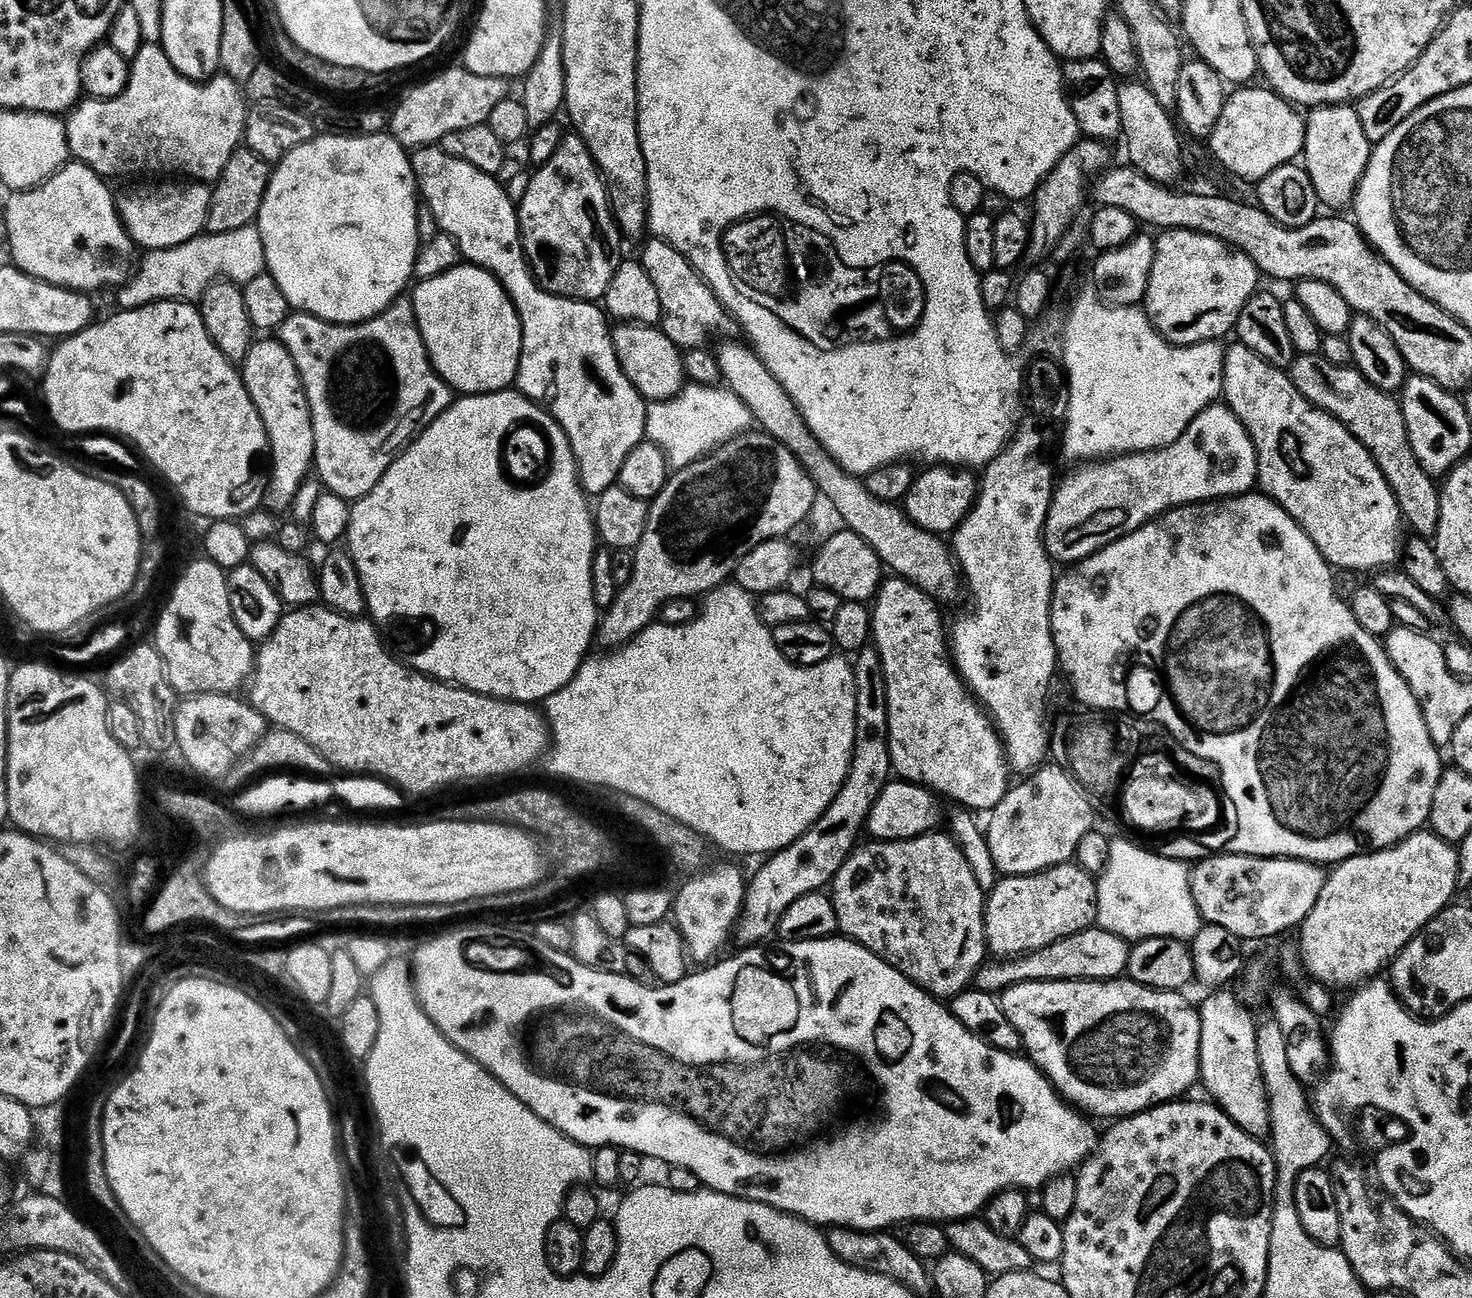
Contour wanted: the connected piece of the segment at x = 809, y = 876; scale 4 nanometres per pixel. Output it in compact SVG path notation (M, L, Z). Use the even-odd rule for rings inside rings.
M874 648L863 649L857 655L856 665L853 665L852 671L855 674L855 682L856 682L856 728L855 728L855 750L852 752L852 764L851 770L848 772L848 778L846 782L843 784L842 790L835 796L834 802L830 804L830 806L824 811L823 815L820 816L818 822L810 828L806 835L799 836L792 844L788 844L787 847L783 848L780 852L771 853L767 857L768 860L764 865L761 866L760 869L756 872L756 877L751 877L750 885L748 887L748 894L744 899L744 910L740 914L740 923L736 926L734 930L735 939L740 940L748 940L744 942L764 942L764 939L767 938L768 935L775 933L777 929L780 927L780 919L782 918L782 914L786 914L786 910L790 910L790 906L794 906L794 902L798 898L802 898L806 894L810 894L811 892L819 892L821 890L827 889L829 885L832 883L832 879L838 874L838 870L842 870L842 866L844 865L840 858L845 856L847 859L855 852L857 846L859 845L858 838L861 834L863 835L865 826L867 825L868 816L870 810L874 806L874 802L877 801L877 798L881 796L882 790L885 788L886 784L891 781L894 769L892 766L892 755L889 753L889 710L888 710L888 687L885 682L885 674L884 674L884 664L881 662L880 654Z

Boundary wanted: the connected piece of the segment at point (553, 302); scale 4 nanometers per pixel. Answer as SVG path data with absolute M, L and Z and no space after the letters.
M440 146L417 148L411 153L411 158L412 168L416 172L419 195L422 197L423 203L430 210L434 210L434 218L438 222L441 233L449 236L453 242L457 244L461 257L463 257L469 265L476 265L480 268L485 268L488 272L492 272L515 304L517 313L520 316L521 328L524 331L524 345L521 346L520 371L518 377L519 391L527 396L529 400L543 406L562 426L562 430L568 436L572 452L576 456L580 483L585 493L592 498L599 497L601 492L613 487L613 485L619 481L622 462L626 462L630 450L634 450L634 446L638 446L645 439L649 409L649 405L646 403L644 397L640 395L640 391L630 382L630 378L626 378L626 374L618 362L616 351L612 345L609 317L605 315L595 303L587 300L567 300L564 296L556 296L553 292L548 292L547 289L540 284L539 280L536 279L535 273L532 272L532 265L529 263L528 255L524 252L524 241L520 238L520 214L517 205L514 203L514 200L508 197L507 190L499 184L501 181L497 179L497 177L486 174L474 166L470 166L470 162L462 162L458 158L446 154L443 147Z

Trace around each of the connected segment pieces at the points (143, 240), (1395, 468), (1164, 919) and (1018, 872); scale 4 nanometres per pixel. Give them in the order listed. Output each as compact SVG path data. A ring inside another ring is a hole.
M199 182L165 184L168 184L165 188L152 188L149 192L132 192L129 196L119 197L120 221L123 222L132 241L141 249L182 246L196 239L207 229L208 211L212 205L212 188Z
M1323 354L1297 355L1290 365L1290 375L1296 389L1314 407L1342 421L1368 447L1396 493L1411 531L1413 528L1420 538L1435 537L1440 521L1441 489L1414 454L1399 399L1369 382L1359 368L1347 363L1336 364Z
M1112 840L1108 865L1099 873L1096 885L1096 924L1129 942L1150 938L1191 942L1205 923L1192 893L1189 865L1156 852L1159 851L1149 850L1131 840Z
M1041 766L1021 780L1024 781L1017 788L1016 785L1009 787L1002 802L991 811L992 821L986 824L988 845L996 863L997 873L1001 877L1029 876L1035 872L1045 872L1048 868L1056 868L1059 864L1069 863L1075 857L1082 838L1086 838L1086 834L1094 828L1093 801L1067 767Z

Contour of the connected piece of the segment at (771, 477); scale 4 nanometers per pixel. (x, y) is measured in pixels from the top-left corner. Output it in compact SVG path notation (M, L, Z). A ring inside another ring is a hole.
M749 430L744 435L737 436L729 444L724 444L723 447L717 448L714 452L709 452L703 460L696 460L689 468L673 471L669 475L662 494L658 494L655 500L651 501L648 510L648 521L646 522L646 534L640 545L634 550L633 576L617 591L614 602L599 617L598 644L604 647L601 649L615 650L623 648L639 632L643 632L649 624L653 623L661 615L664 605L669 604L672 600L678 598L704 598L707 597L709 592L719 588L721 584L729 583L733 579L736 568L742 562L742 558L746 558L746 554L750 554L750 550L758 550L758 546L762 546L762 542L791 537L793 535L791 532L800 523L803 525L807 521L817 491L817 484L808 476L807 470L800 464L799 459L786 445L781 444L764 430Z

